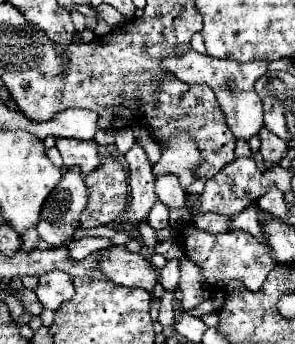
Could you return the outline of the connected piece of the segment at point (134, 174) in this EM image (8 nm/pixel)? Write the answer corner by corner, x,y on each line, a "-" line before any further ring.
135,142
133,148
125,154
127,168
129,168
129,186
131,186
131,204
127,214
121,218
121,228
131,230
133,224
139,224
149,210
153,208
155,196
155,176
151,172
151,164
141,142

